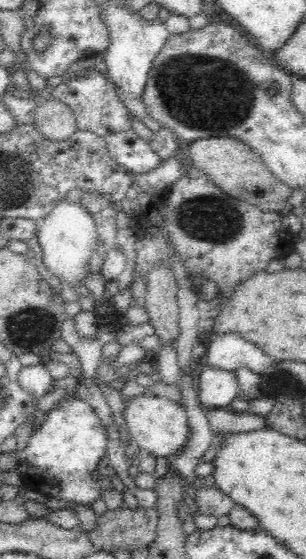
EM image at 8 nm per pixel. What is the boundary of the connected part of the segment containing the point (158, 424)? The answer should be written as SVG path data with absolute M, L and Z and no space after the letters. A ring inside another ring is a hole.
M155 394L137 395L125 401L125 409L122 411L125 418L126 428L133 441L155 457L177 455L185 446L185 441L189 439L191 426L186 409L173 400L157 396Z

